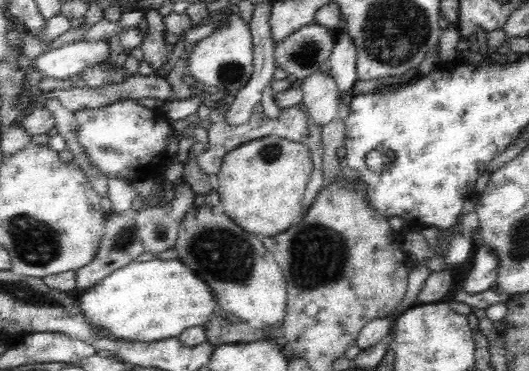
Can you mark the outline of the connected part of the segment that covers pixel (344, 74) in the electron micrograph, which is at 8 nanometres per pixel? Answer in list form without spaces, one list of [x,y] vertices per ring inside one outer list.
[[[345,31],[338,32],[338,40],[327,63],[329,74],[336,81],[339,94],[348,99],[348,90],[357,79],[356,72],[357,48],[352,44],[352,38]]]

